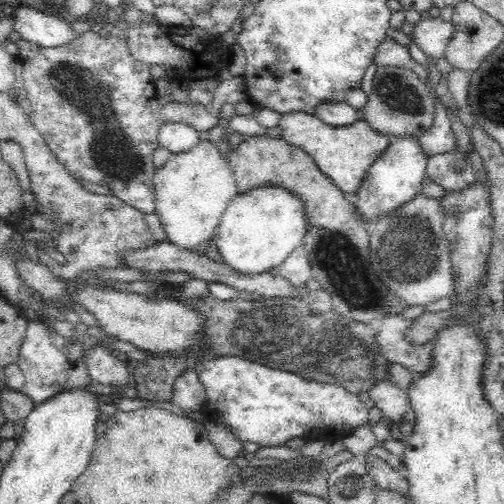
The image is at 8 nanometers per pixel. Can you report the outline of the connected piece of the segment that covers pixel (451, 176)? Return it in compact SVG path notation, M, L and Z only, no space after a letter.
M462 151L434 154L427 160L425 177L440 184L446 192L462 192L476 180L472 161Z

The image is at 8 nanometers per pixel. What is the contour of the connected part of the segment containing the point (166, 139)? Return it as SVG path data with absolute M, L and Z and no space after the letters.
M186 123L163 124L157 133L159 146L169 150L172 155L186 152L201 141L200 132Z

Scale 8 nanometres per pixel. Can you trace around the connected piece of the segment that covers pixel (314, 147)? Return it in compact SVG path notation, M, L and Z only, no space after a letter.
M288 112L288 114L283 114L280 117L278 125L283 132L281 138L288 142L288 144L307 152L316 163L316 166L338 188L342 189L342 192L346 192L346 194L356 194L356 190L358 190L358 186L360 186L366 171L390 144L386 135L372 130L364 119L354 120L352 123L344 126L332 126L326 124L314 114L308 114L307 112Z

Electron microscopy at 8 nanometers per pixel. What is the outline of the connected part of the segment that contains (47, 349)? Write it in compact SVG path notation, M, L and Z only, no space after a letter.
M44 318L28 321L23 344L16 362L25 376L25 384L21 391L26 393L36 405L44 403L59 392L59 388L64 385L69 377L72 366L72 363L67 359L65 350L59 350L52 343L48 333L48 325L49 321Z

